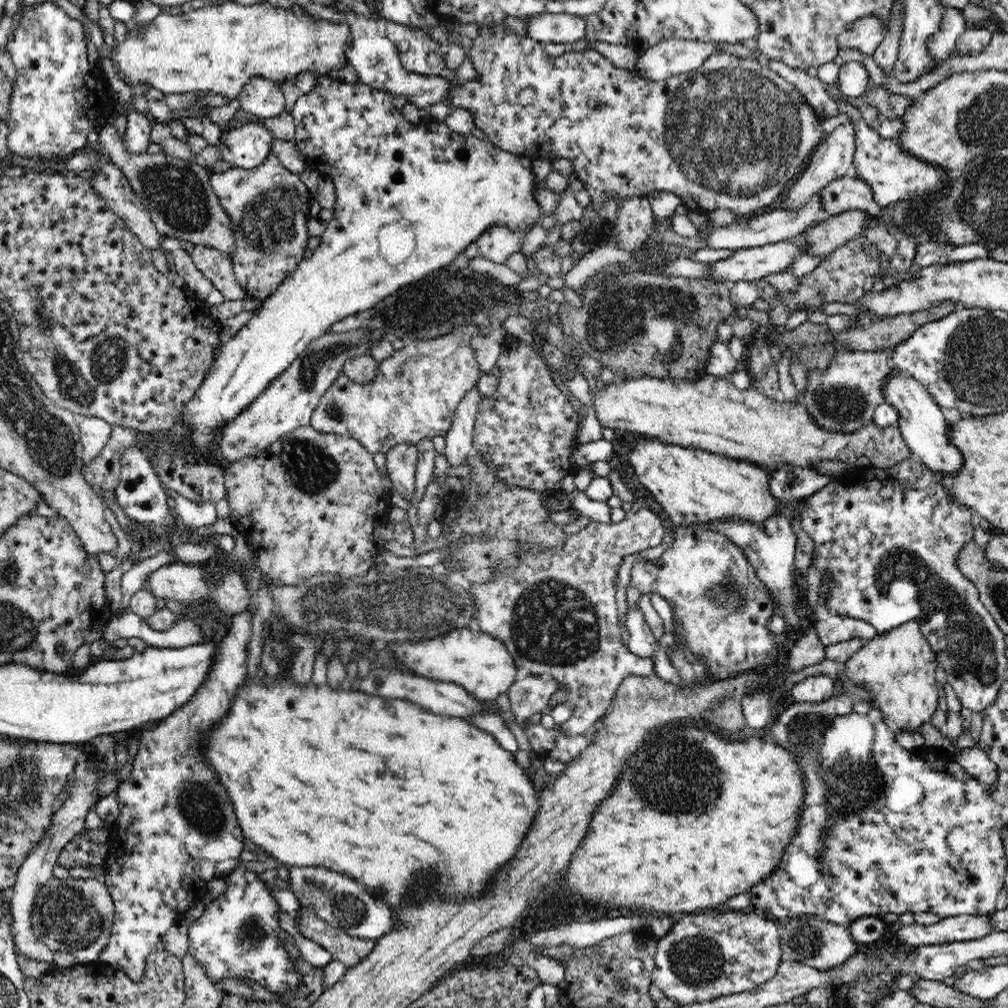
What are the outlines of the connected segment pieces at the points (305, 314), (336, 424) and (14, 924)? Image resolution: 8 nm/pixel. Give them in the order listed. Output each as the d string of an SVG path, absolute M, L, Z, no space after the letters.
M326 76L318 77L314 88L310 92L306 94L298 93L298 98L291 111L296 126L295 143L298 150L303 152L306 165L310 164L312 170L316 170L321 176L332 179L336 192L336 203L333 209L334 218L328 222L324 234L320 237L321 242L313 251L312 256L302 260L294 273L290 274L289 278L284 279L280 286L265 299L261 309L229 342L221 345L221 350L214 358L206 378L196 390L194 396L190 398L190 402L186 402L184 412L180 412L182 413L182 422L190 424L190 428L194 430L192 440L188 440L188 446L192 444L190 450L196 456L204 458L210 452L210 440L214 438L214 428L222 428L222 426L225 428L230 421L237 417L237 414L240 414L244 409L248 409L250 404L265 391L265 388L305 352L310 342L314 342L314 340L330 332L334 322L338 322L338 320L342 320L350 314L373 308L380 300L387 299L391 294L405 287L406 284L411 284L443 267L449 266L462 254L461 252L468 244L476 242L478 238L485 234L486 230L493 229L494 226L506 226L511 232L521 233L524 230L530 230L535 223L539 223L542 207L538 205L538 200L536 200L536 194L538 194L537 180L535 180L532 170L534 158L529 158L528 155L514 154L513 151L502 150L488 139L478 139L471 133L458 134L450 130L447 124L436 124L436 121L428 122L428 126L422 126L422 130L418 130L418 126L412 126L410 121L404 120L400 109L392 103L392 99L393 96L389 93L374 89L360 80L354 83L344 83L336 77Z
M468 323L465 328L437 338L424 337L423 340L406 342L404 348L395 350L392 356L379 362L377 376L368 384L354 383L346 373L342 373L313 410L311 425L324 434L356 438L372 454L386 454L392 446L402 442L416 445L424 438L444 437L454 422L454 410L480 378L480 365L476 361L471 340L485 333L482 325Z
M84 761L76 765L76 770L71 776L71 783L67 786L67 797L60 805L60 810L49 814L49 823L45 836L34 845L32 852L28 854L24 862L20 865L17 872L17 879L13 886L14 894L9 900L9 909L12 915L10 932L16 947L17 955L30 957L32 961L44 962L47 966L54 964L54 954L36 936L31 925L31 913L35 908L35 898L38 892L50 877L52 877L52 868L57 864L58 855L62 847L66 846L72 838L85 828L85 819L90 812L91 806L94 806L94 790L98 790L98 771L94 769L94 763Z

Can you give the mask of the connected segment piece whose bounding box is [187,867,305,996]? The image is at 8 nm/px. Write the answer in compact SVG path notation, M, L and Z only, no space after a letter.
M244 868L234 869L228 876L228 890L213 901L206 901L205 909L201 917L189 925L187 953L198 961L198 965L206 971L210 981L220 984L220 978L236 978L236 976L248 976L262 984L270 992L280 992L279 996L286 993L297 993L304 985L304 978L297 971L296 963L290 959L290 950L285 946L286 931L281 928L280 908L272 896L266 890L264 881L258 880L258 874L246 872Z

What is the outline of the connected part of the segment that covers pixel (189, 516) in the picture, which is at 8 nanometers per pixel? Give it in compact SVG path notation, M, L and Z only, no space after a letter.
M165 484L162 485L167 498L170 497L175 500L174 514L182 524L192 527L193 529L208 526L211 530L211 534L215 535L215 528L211 526L217 517L214 502L195 503L175 490L172 490L172 488L166 487Z

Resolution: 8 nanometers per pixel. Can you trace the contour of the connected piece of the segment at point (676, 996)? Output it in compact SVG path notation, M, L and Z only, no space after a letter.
M723 909L721 914L715 916L700 912L683 914L680 919L671 922L670 929L664 936L657 938L655 967L650 982L660 988L666 998L677 1000L681 1007L690 1006L746 992L767 983L777 973L782 954L775 919L760 911Z

